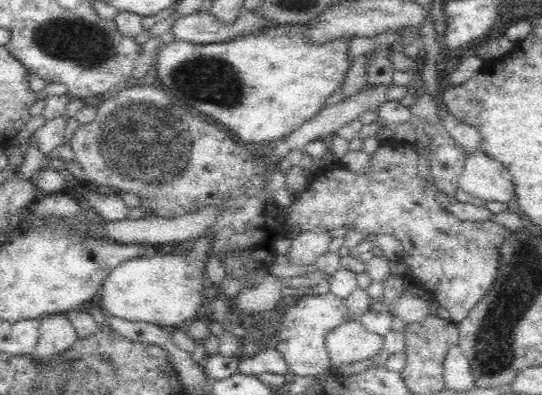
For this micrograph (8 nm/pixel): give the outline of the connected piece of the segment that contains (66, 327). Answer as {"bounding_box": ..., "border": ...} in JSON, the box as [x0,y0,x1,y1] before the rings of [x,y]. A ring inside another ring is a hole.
{"bounding_box":[32,312,80,362],"border":[[[67,312],[46,314],[40,320],[40,336],[37,347],[34,347],[32,359],[37,362],[48,362],[59,353],[68,351],[80,337],[77,329],[71,324]]]}

